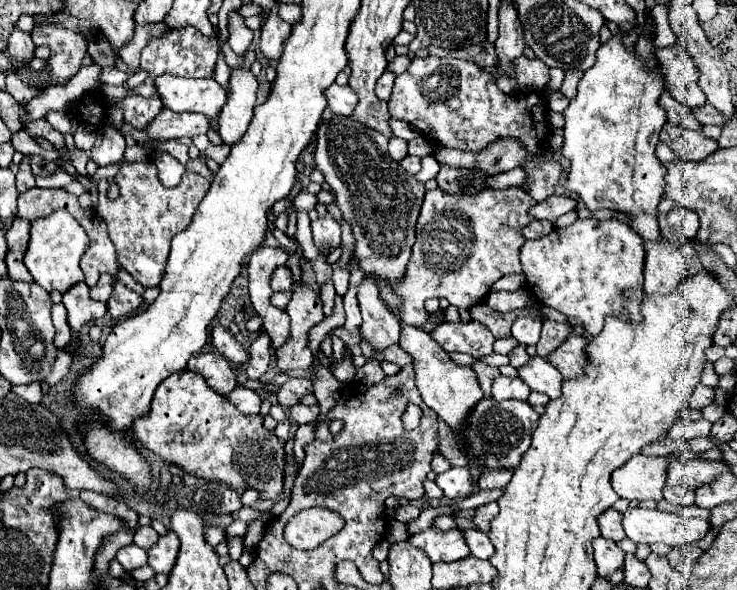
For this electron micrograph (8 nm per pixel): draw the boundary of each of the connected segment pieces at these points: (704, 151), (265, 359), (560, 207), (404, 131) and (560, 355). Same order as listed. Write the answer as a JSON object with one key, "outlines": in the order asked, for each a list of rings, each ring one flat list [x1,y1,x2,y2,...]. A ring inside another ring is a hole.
{"outlines":[[[683,129,681,137,671,143,677,159,683,161,703,161,709,157,709,153,715,153,719,149,719,143,715,139,703,137,701,131,689,131]],[[259,329,259,337,249,345,249,365,247,365,247,377,249,379,261,379,269,367,269,355,271,355,271,337,265,333,265,329]],[[551,195,551,197,547,197,545,201,541,201,541,203,537,203,535,207,531,207,531,209,529,209,529,215,531,215,533,219,539,219,539,221,545,219,545,221,555,223,561,215,573,211,575,205,577,205,577,201,571,199,571,197]],[[391,121,393,123,393,131,395,131,395,137,401,137,405,141,413,141,417,137,421,137,421,133,417,129,413,129,409,123,403,123,403,121]],[[569,335,569,339,555,349,549,363,557,367,557,371,567,377,579,377,585,367,585,345,587,339,581,335]]]}

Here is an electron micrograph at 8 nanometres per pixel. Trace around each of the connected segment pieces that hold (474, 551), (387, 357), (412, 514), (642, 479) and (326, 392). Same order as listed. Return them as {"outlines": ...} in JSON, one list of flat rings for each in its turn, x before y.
{"outlines":[[[465,529,463,531,463,537,471,549,471,555,473,557,479,557,479,559,489,559,495,551,495,547,491,545,489,537,481,531,475,531,475,529]],[[393,345,393,347,385,349,383,353,375,351,375,353,373,353,373,357,375,357,379,363,397,363,399,367,405,367,405,365,409,365,409,363,411,363,411,361,409,361,409,355,405,355,397,345]],[[401,505,401,507,397,507,397,509,393,511,393,519,401,521,401,523,407,523,407,521,417,519,419,513,421,513,421,509,415,507,415,505]],[[637,455,631,457,625,465,613,471,611,485,623,499,663,499,663,487,667,481,667,467,673,463,673,457,649,457]],[[317,363,317,367,313,371,317,373,317,379,313,381,313,387,315,387,315,397,317,397,319,409,321,409,319,411,319,417,317,417,317,425,319,425,319,423,325,423,327,421,327,413,337,403,339,391,343,389,343,383,337,381,331,371,323,369,321,363]]]}

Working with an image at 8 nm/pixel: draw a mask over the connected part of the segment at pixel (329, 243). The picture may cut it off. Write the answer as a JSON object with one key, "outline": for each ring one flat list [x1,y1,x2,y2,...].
{"outline":[[331,215,319,217,317,221,311,223,311,227,313,227,313,243,321,253,331,251,341,243,341,227]]}

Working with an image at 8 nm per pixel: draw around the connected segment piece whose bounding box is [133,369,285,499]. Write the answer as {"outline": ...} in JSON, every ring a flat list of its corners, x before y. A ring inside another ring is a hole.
{"outline":[[189,369,181,373,173,373,173,377,167,377,163,385,159,385,151,411,133,425,135,437,147,447,149,451,157,453,169,463,175,463,183,467,185,471,213,481,223,481,231,485,233,489,239,487,255,487,261,491,261,499,275,499,277,493,283,487,283,467,285,467,285,451,279,445,275,433,265,431,263,421,259,415,243,415,237,411,227,397,221,397,215,393,203,375,193,373]]}

